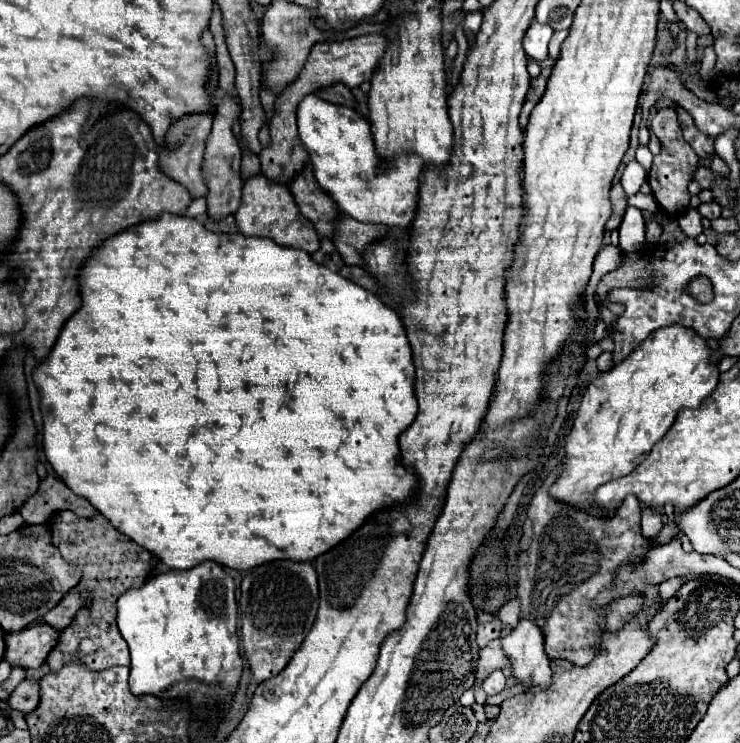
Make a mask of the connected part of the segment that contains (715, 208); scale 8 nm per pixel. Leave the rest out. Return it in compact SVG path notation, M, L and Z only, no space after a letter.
M715 202L699 204L697 212L699 212L703 218L707 218L707 220L713 220L713 218L719 218L719 216L721 216L721 208L719 208L719 204L715 204Z

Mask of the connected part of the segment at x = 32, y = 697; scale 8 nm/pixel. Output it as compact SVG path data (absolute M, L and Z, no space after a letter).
M23 680L15 690L13 694L9 696L9 706L13 710L19 710L23 714L31 712L37 708L39 704L39 684L33 682L33 680Z

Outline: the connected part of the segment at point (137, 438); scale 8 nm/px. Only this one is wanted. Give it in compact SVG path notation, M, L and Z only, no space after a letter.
M161 214L159 218L145 220L141 224L135 224L131 228L127 228L123 232L117 232L117 234L109 236L107 240L103 240L103 244L99 244L95 248L95 252L91 252L91 258L83 264L83 268L79 268L77 282L79 282L81 308L65 322L65 326L63 326L63 330L57 338L55 346L51 348L49 356L45 360L41 360L41 364L37 364L35 370L33 370L33 382L35 382L35 386L39 390L39 396L41 396L43 452L47 456L49 464L53 466L53 470L59 474L59 478L77 496L87 498L111 522L111 526L115 526L121 534L135 540L139 546L153 552L169 568L187 570L187 568L193 568L195 564L199 564L203 560L215 560L215 562L219 562L223 566L229 566L229 568L235 568L235 570L247 570L247 568L255 568L255 566L259 566L263 562L271 562L271 560L313 560L315 556L319 556L319 554L327 552L329 548L333 548L335 544L339 544L339 540L345 540L355 528L359 528L359 524L363 524L363 520L371 512L375 512L375 508L383 508L383 504L395 504L395 500L401 500L401 498L407 500L407 496L411 496L411 492L415 490L415 476L401 466L399 446L397 446L399 434L413 422L413 418L416 418L418 412L418 403L415 394L413 394L415 366L413 366L411 346L409 346L405 328L401 324L401 318L391 308L387 308L369 290L357 286L355 282L343 278L337 272L331 272L329 268L317 264L303 250L285 248L285 246L275 244L273 240L243 236L239 232L237 234L209 232L195 218L175 216L175 214Z

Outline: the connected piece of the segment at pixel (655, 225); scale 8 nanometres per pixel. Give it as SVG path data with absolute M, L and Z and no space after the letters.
M651 218L651 220L647 222L645 238L647 238L649 244L657 244L657 242L659 242L659 236L661 236L661 226L659 226L659 222L657 222L655 218Z

